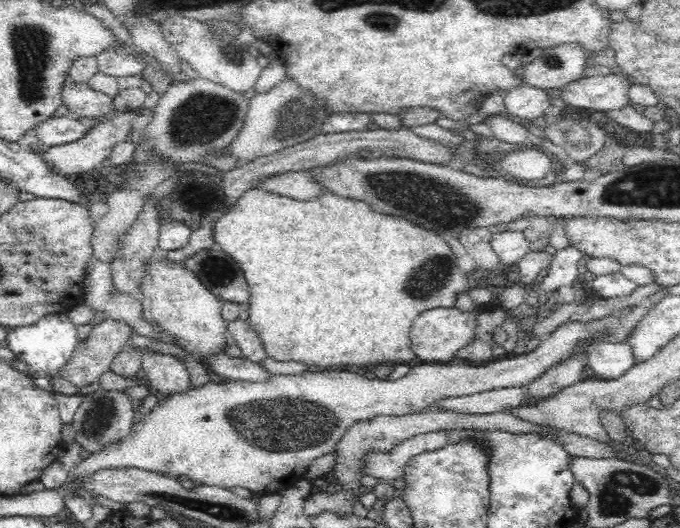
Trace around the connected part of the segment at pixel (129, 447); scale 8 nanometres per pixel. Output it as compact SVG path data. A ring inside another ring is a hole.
M593 320L587 324L582 324L578 322L570 322L568 324L562 324L559 327L556 327L554 331L548 334L547 337L542 338L542 342L531 352L527 353L519 349L513 354L505 359L494 360L489 364L480 366L480 364L471 363L469 365L463 365L462 362L438 362L438 363L424 363L417 362L414 366L411 366L410 372L406 373L406 376L398 378L398 380L390 381L388 379L381 380L378 378L372 378L368 380L366 376L360 376L359 373L355 373L353 370L332 370L327 369L324 372L300 372L300 374L270 374L268 372L264 381L238 381L233 379L225 379L223 382L208 382L208 384L202 384L198 388L193 386L186 391L175 391L172 395L168 395L168 398L164 402L158 403L158 406L154 406L150 412L146 412L144 416L138 416L133 421L133 426L130 427L129 434L127 436L121 437L116 441L109 441L107 444L104 444L100 449L96 451L90 451L90 454L86 458L80 458L80 462L74 466L64 471L64 480L68 480L69 486L78 488L78 490L85 489L88 485L91 485L93 478L96 475L99 475L102 471L109 470L122 470L122 469L131 469L137 468L143 471L150 471L153 473L158 473L164 475L170 479L190 479L195 484L206 485L206 486L217 486L226 490L230 488L246 488L250 490L254 496L259 495L275 495L282 494L287 488L290 488L297 480L300 480L304 477L304 474L307 472L308 466L312 460L320 458L331 451L336 450L337 443L344 437L344 434L348 432L355 424L360 422L370 422L374 418L384 418L388 416L389 418L398 418L398 416L408 416L410 414L418 414L432 404L436 403L438 400L447 398L447 397L456 397L461 395L472 395L479 392L486 392L498 388L507 388L507 387L526 387L534 378L540 376L540 373L546 371L550 364L558 362L560 358L564 358L568 354L568 350L572 348L574 340L586 336L590 332L590 328L600 328L602 326L602 321Z

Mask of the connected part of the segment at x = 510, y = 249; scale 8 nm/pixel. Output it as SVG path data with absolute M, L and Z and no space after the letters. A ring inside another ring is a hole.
M510 231L492 234L491 246L500 257L501 264L516 265L527 255L530 242L528 242L521 232Z

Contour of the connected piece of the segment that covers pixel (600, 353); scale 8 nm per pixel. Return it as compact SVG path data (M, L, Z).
M600 340L589 352L585 364L603 380L617 380L633 365L632 351L624 342Z

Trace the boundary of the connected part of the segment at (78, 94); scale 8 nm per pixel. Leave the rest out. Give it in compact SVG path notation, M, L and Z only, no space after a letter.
M68 78L62 87L62 96L71 115L85 121L116 112L114 96L98 92L90 88L88 83L74 83Z

